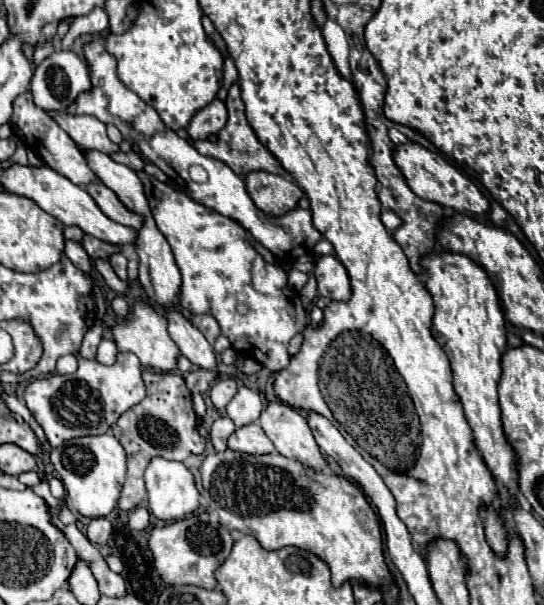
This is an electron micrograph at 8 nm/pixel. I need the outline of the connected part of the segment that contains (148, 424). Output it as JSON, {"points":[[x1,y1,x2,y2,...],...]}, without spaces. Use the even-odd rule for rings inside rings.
{"points":[[144,369,142,379,146,383,144,401,140,401,136,407,128,409,112,425,112,433,120,441,120,445,126,451,126,457,128,457,128,475,126,475,126,481,124,481,124,487,120,493,120,501,118,501,118,507,122,511,132,511,144,501,146,487,144,487,142,475,152,457,168,453,168,459,184,461,188,455,200,455,206,447,206,439,196,429,198,423,196,423,196,413,192,407,192,395,186,389,184,377,180,377,176,373,156,373,156,371],[142,429,146,429,150,437,146,437,146,433,142,433],[152,435,154,435,156,443,166,443,166,445,154,447,150,443]]}

